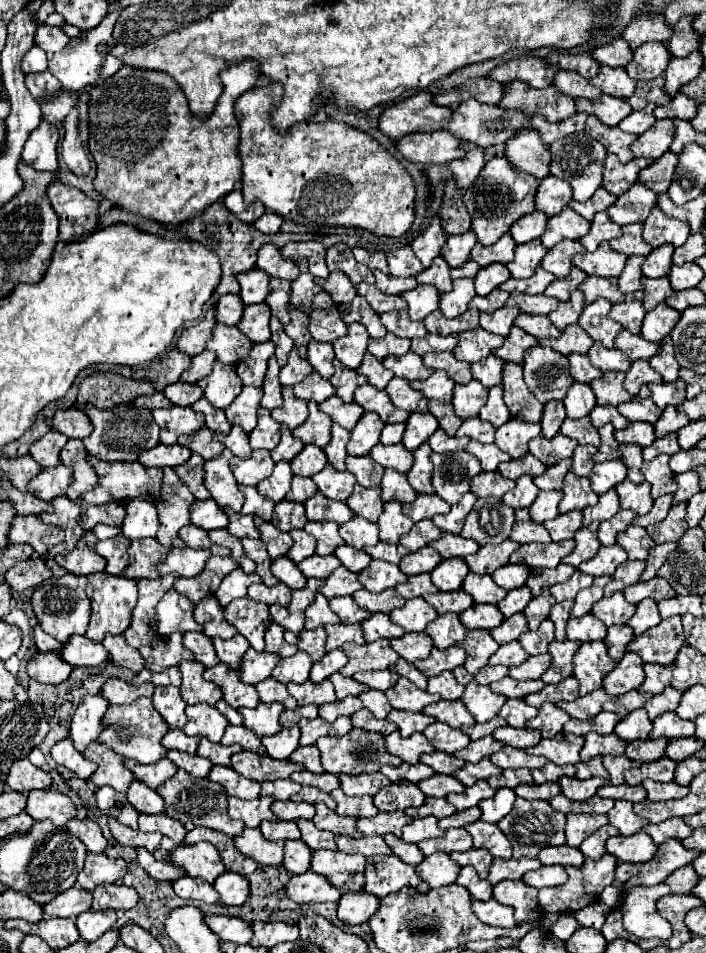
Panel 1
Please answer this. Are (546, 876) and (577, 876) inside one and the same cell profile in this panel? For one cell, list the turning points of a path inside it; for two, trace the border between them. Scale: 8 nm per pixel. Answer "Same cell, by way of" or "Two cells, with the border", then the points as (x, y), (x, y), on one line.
Two cells, with the border (539, 890), (546, 887), (558, 887), (558, 885), (563, 885), (564, 883), (566, 883), (566, 868)

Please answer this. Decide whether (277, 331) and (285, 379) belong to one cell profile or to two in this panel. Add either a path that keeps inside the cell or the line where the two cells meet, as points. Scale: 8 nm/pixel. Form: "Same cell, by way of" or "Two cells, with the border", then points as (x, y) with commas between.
Two cells, with the border (281, 368), (284, 368), (284, 365), (287, 363), (290, 351), (293, 348), (295, 348)

